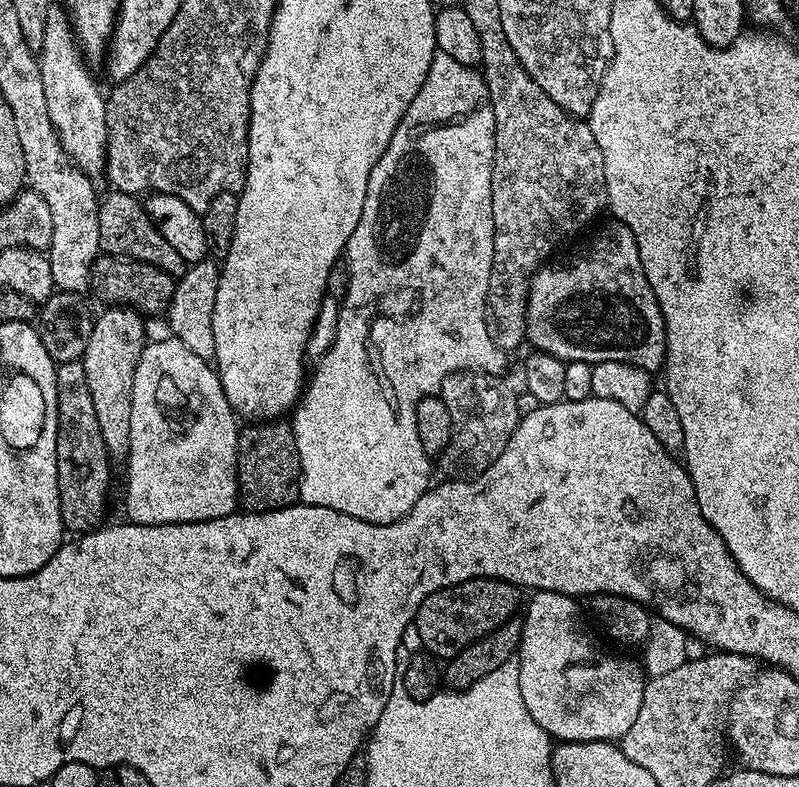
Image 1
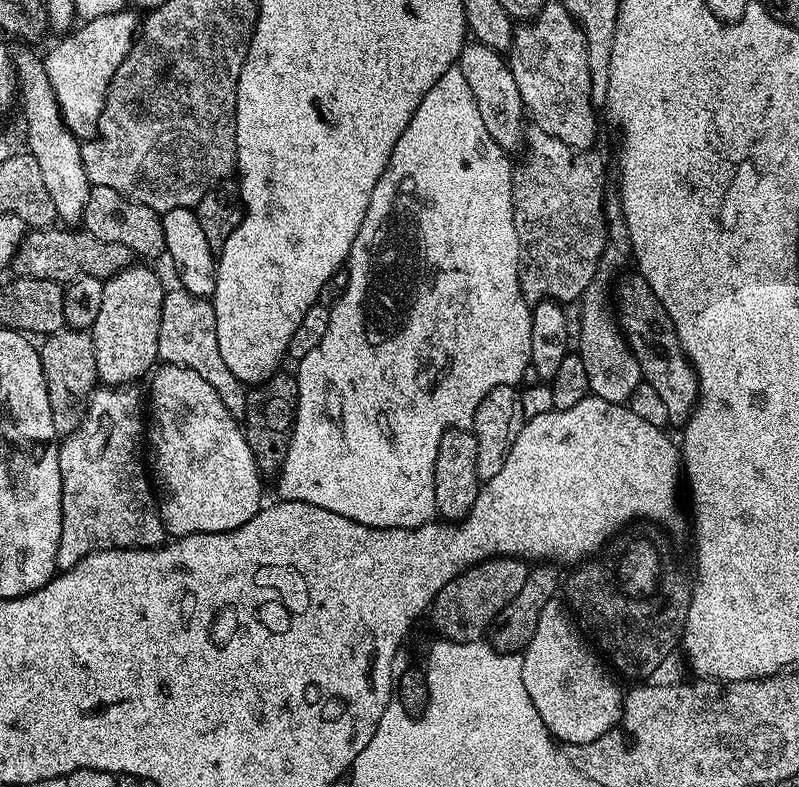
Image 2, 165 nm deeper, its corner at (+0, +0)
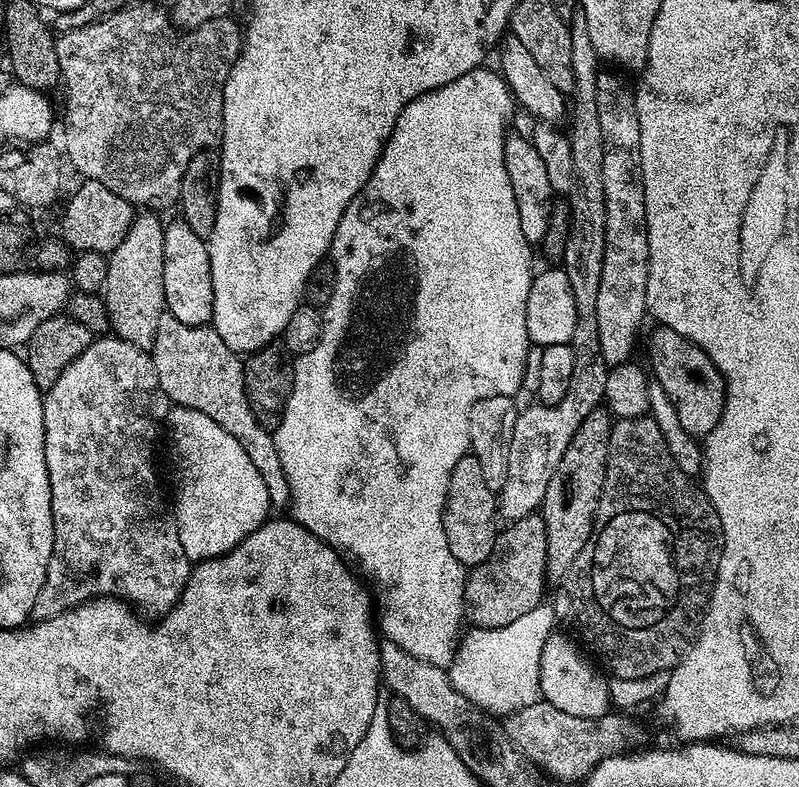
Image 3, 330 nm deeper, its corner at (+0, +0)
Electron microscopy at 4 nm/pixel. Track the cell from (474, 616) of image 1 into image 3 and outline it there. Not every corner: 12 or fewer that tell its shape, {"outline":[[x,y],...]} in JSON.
{"outline":[[544,517],[518,518],[464,582],[478,628],[545,599]]}

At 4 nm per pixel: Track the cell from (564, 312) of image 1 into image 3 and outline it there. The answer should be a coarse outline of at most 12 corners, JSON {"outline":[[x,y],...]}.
{"outline":[[653,329],[655,383],[686,432],[724,413],[724,374],[678,330]]}

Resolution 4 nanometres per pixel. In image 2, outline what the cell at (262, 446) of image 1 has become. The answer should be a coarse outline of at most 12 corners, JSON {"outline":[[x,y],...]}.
{"outline":[[277,371],[248,392],[242,427],[265,477],[284,465],[298,382]]}

